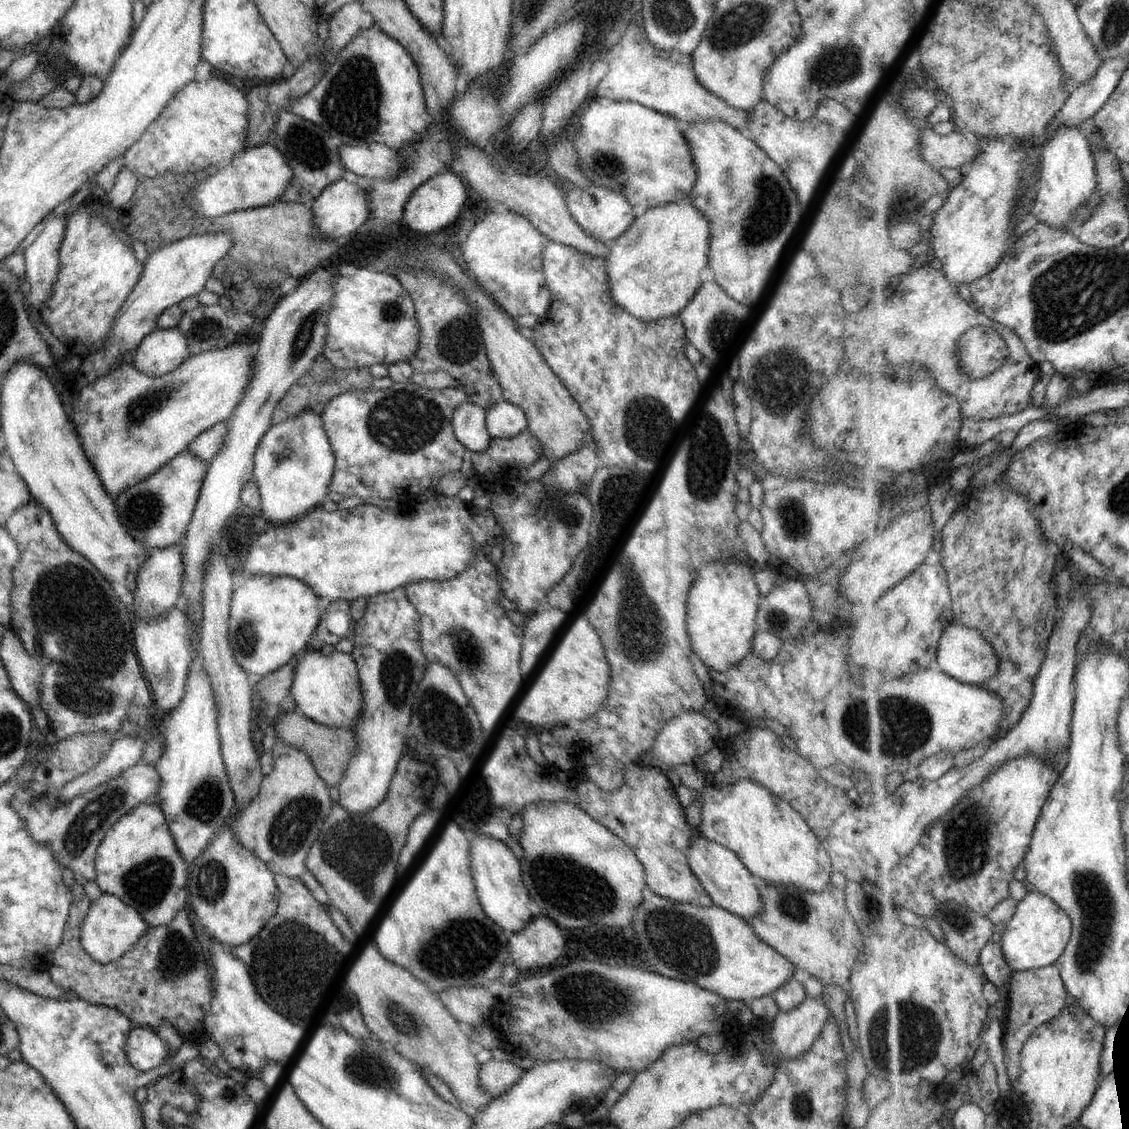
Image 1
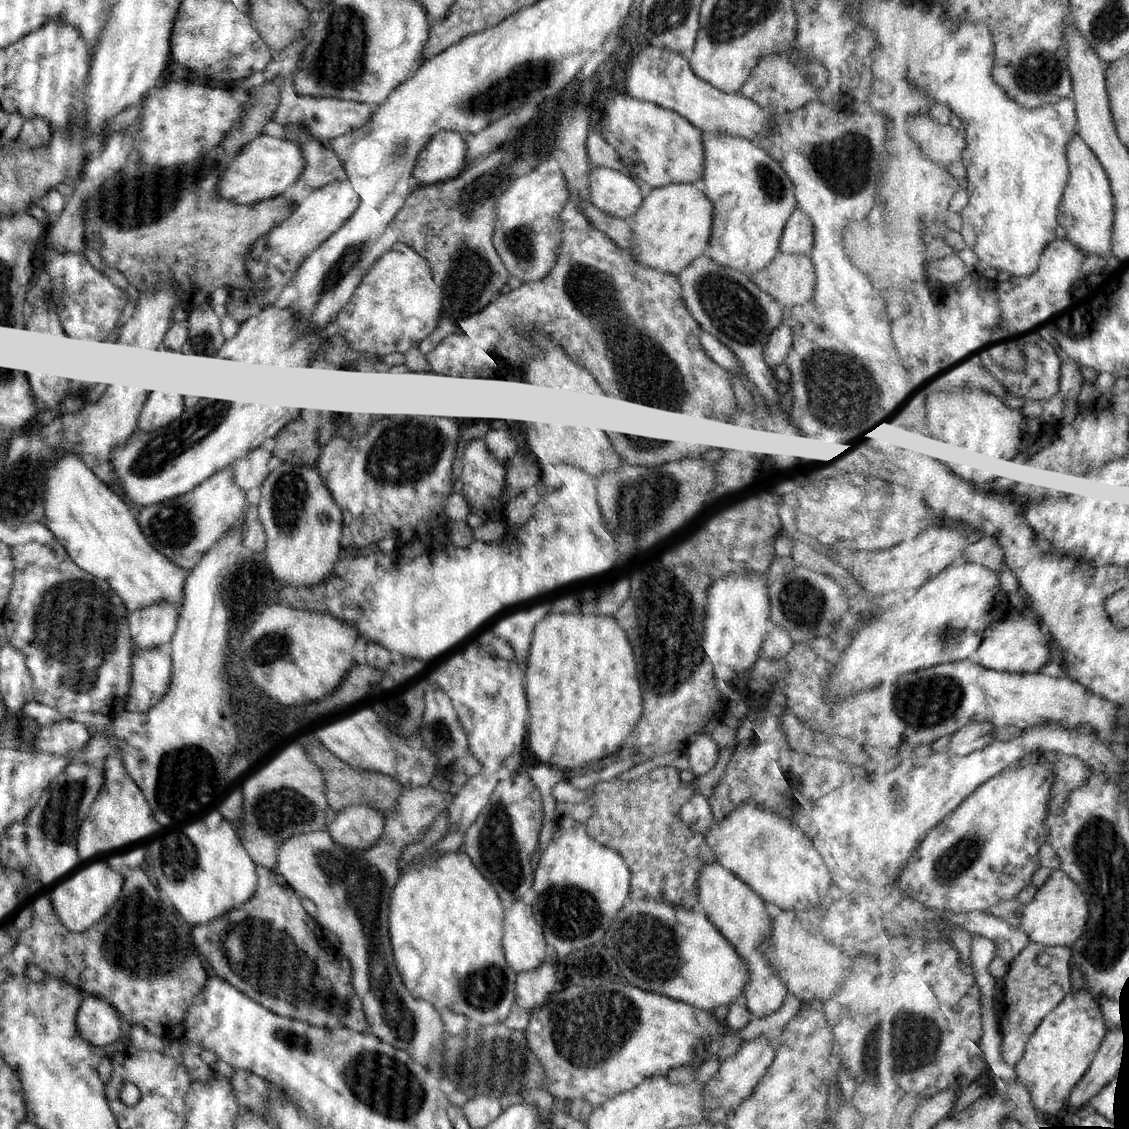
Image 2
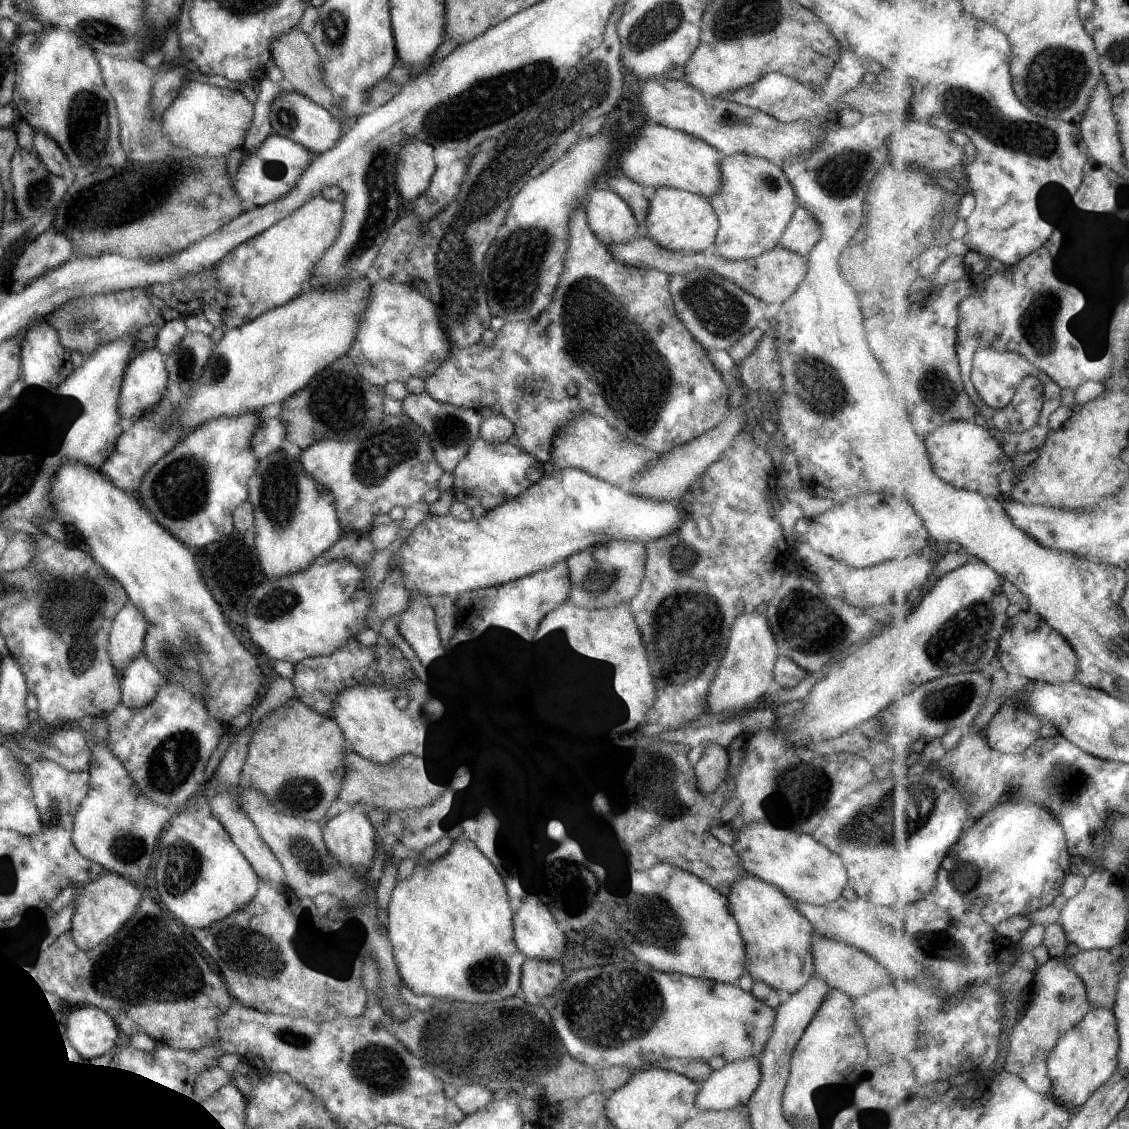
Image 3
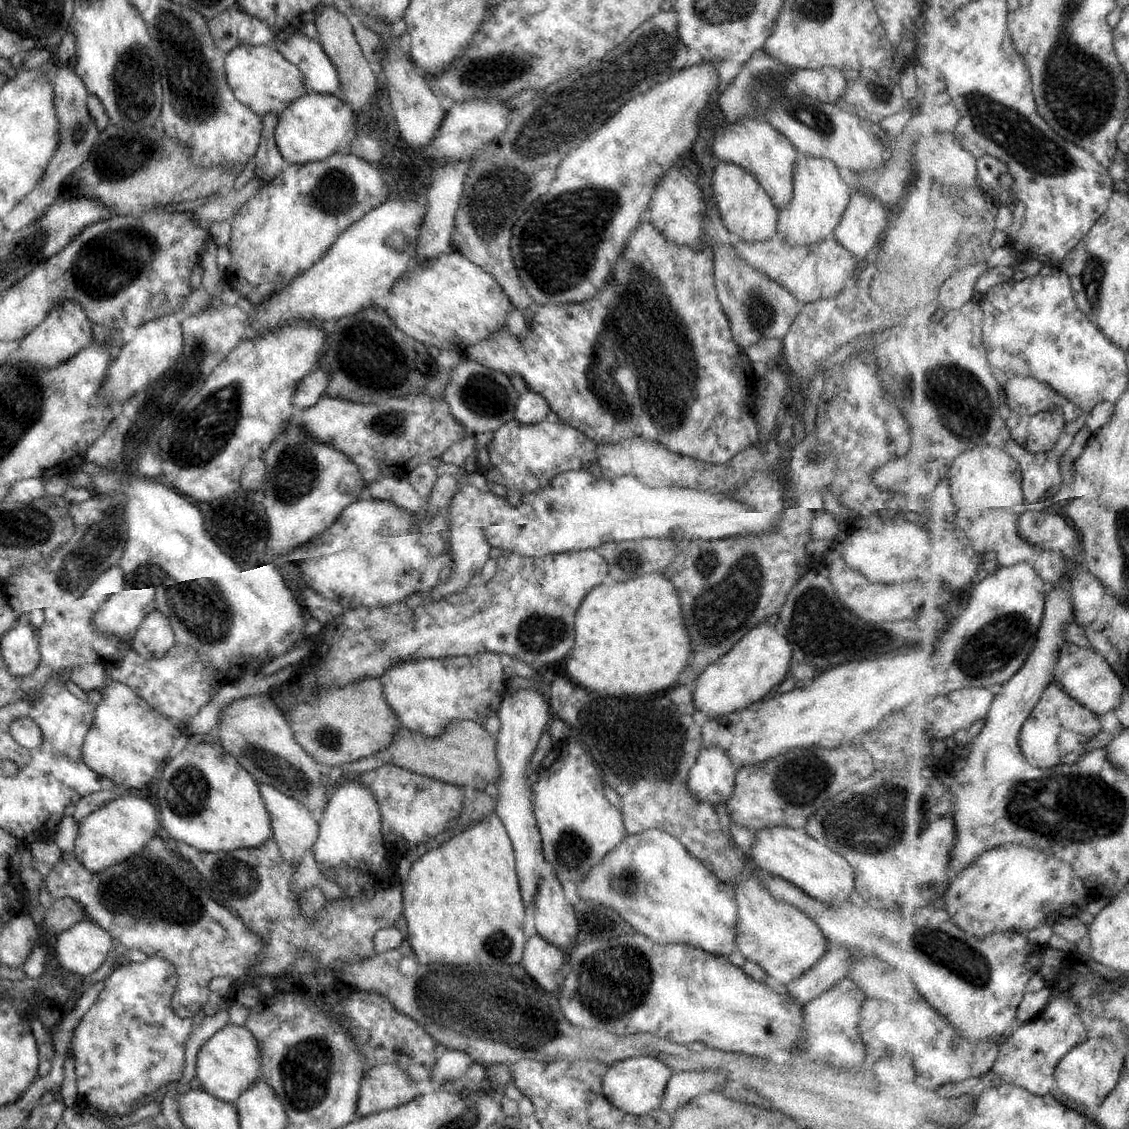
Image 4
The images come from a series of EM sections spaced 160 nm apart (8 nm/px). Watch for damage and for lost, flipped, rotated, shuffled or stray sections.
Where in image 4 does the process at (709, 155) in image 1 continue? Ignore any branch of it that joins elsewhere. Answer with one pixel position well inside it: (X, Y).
(820, 197)

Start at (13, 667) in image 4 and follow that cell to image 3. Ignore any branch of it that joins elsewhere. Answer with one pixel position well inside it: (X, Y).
(10, 714)

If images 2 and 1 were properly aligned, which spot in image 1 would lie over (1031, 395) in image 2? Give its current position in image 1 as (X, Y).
(980, 391)

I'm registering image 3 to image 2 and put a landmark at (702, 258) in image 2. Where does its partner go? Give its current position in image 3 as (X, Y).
(691, 263)

